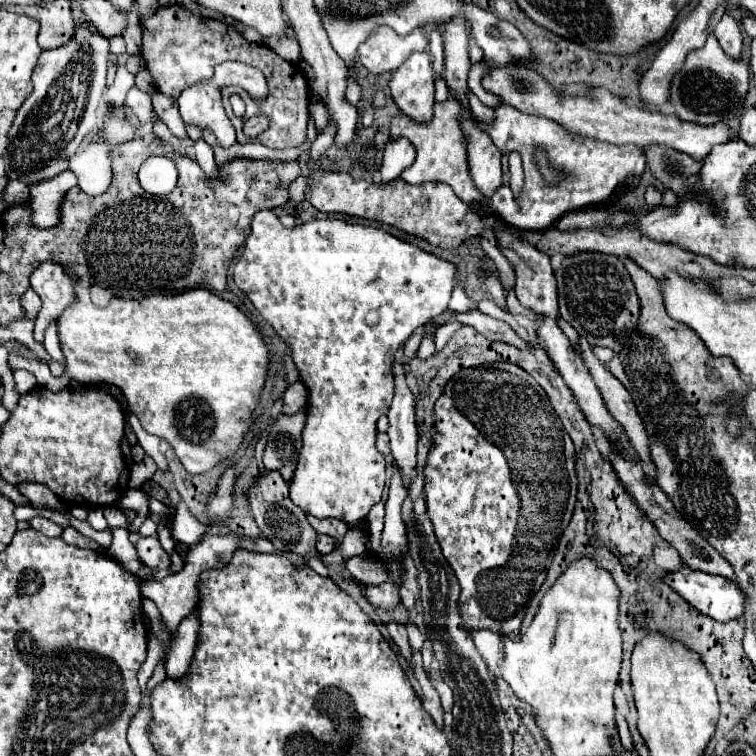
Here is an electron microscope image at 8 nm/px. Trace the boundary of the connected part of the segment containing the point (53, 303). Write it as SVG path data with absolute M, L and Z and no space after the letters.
M45 261L33 271L31 287L43 301L43 309L35 319L35 341L43 343L47 325L57 319L67 305L73 303L75 293L71 287L71 279L63 273L61 265L53 261Z

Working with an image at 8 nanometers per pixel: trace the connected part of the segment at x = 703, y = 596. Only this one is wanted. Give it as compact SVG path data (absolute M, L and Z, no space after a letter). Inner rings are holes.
M681 565L675 571L669 571L665 575L665 581L669 583L669 587L673 587L673 591L677 591L691 607L695 607L699 613L713 617L715 621L729 621L729 619L737 619L739 615L743 615L743 603L745 603L745 595L741 593L739 585L735 581L723 579L719 575L709 575L703 571L693 571L687 565Z

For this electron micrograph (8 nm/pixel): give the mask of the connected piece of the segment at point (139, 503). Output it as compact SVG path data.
M127 489L127 493L119 499L119 507L121 509L133 509L133 511L137 511L137 518L130 522L128 529L129 532L138 532L147 514L145 493L139 491L139 489Z

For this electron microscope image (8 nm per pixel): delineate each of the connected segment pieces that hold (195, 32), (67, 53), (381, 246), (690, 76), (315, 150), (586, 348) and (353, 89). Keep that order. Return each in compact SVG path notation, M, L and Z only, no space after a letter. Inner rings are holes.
M173 5L159 7L153 15L143 17L141 19L141 37L143 37L141 57L145 59L145 67L151 73L151 77L155 79L157 89L169 97L177 97L183 89L199 83L201 79L211 79L213 67L223 61L239 61L239 63L253 65L267 77L269 95L267 95L265 103L261 103L261 105L253 103L253 99L249 97L249 93L245 89L229 87L223 91L223 105L225 105L225 111L227 111L233 127L237 129L239 143L253 141L251 137L247 137L241 131L243 119L251 117L253 113L265 113L271 119L269 129L255 137L255 141L263 143L265 147L287 149L287 147L299 147L305 141L307 121L309 121L309 83L297 65L287 63L275 51L261 47L257 43L245 41L233 27L199 19L197 15L189 15L187 9L173 7ZM233 93L237 93L247 103L247 115L243 119L237 119L231 111L229 95L233 95Z
M77 27L77 33L69 45L55 51L41 53L39 63L33 71L33 93L17 111L17 117L7 133L9 141L7 141L3 159L5 159L5 169L9 175L13 175L25 185L35 185L67 169L69 157L75 155L83 137L99 125L99 103L105 91L107 61L109 61L109 43L99 33L91 33L87 27Z
M273 211L255 213L251 235L233 269L233 277L237 277L237 287L293 349L293 363L309 391L303 449L289 487L291 501L307 515L317 519L333 517L353 527L379 503L387 473L385 459L375 445L375 435L377 419L389 411L395 393L391 371L395 351L415 329L427 325L447 309L455 273L453 263L425 253L383 229L337 219L305 221L287 229Z
M713 35L707 37L703 49L691 51L683 69L675 75L669 101L675 105L677 117L699 125L715 125L737 117L745 107L749 87L749 65L739 59L729 59Z
M329 119L329 123L327 123L327 129L323 131L323 133L319 133L317 135L317 139L313 141L313 145L311 145L311 165L333 145L333 135L337 133L337 127L335 127L335 123L333 123L333 119Z
M579 337L579 343L577 343L577 347L575 347L575 351L577 351L577 355L581 357L581 361L583 361L583 365L587 367L587 371L591 373L591 377L593 377L593 381L595 381L595 385L599 387L599 391L601 391L601 395L603 395L603 401L605 401L605 405L607 405L607 409L609 409L609 413L621 423L621 427L625 429L625 433L627 433L627 437L631 439L631 445L633 445L633 449L637 451L637 455L639 455L639 459L641 459L641 465L643 465L643 469L649 473L649 475L655 475L655 465L653 465L653 461L651 461L651 455L649 455L649 437L647 437L647 433L645 433L645 425L643 425L643 421L641 421L641 417L639 417L639 413L637 413L637 409L635 409L635 405L633 405L633 401L631 401L631 397L629 397L629 393L627 393L627 389L609 373L609 369L595 357L595 353L593 353L593 347L589 345L589 341L585 339L585 337Z
M349 77L349 85L347 85L347 91L345 91L347 95L347 101L351 103L351 105L357 105L357 101L361 99L361 87L359 87L359 83L355 83L355 79L353 77Z

